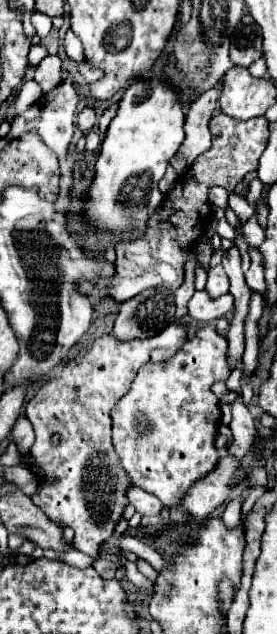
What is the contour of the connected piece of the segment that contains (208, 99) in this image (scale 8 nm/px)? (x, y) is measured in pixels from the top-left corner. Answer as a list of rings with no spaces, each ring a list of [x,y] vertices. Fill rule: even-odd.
[[[222,82],[216,84],[214,88],[206,90],[190,108],[188,108],[188,114],[186,114],[186,124],[184,124],[184,130],[186,130],[186,140],[182,144],[182,148],[176,152],[174,160],[170,160],[170,166],[182,174],[190,168],[190,164],[200,156],[204,154],[208,148],[210,148],[210,130],[208,130],[208,122],[212,118],[212,112],[214,112],[214,106],[220,98],[220,92],[222,92]]]

